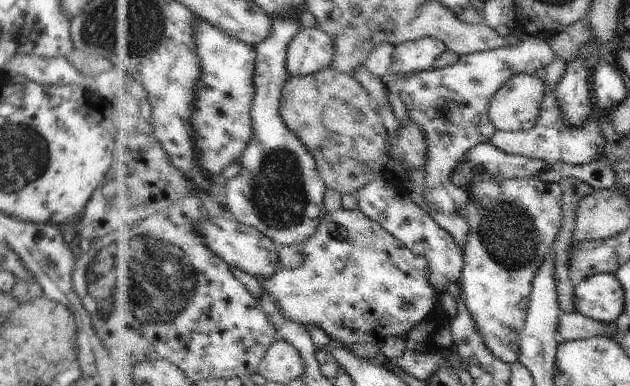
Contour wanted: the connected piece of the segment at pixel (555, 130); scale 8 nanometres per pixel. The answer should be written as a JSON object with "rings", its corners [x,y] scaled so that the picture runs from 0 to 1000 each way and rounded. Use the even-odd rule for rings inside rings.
{"rings":[[[886,223],[867,246],[867,262],[863,262],[863,277],[860,277],[860,298],[857,298],[854,324],[848,334],[824,342],[790,337],[779,368],[810,402],[838,407],[838,412],[848,412],[848,417],[851,412],[875,422],[889,417],[905,427],[925,430],[951,412],[949,396],[962,376],[962,360],[959,360],[957,332],[952,324],[952,306],[948,290],[941,288],[941,306],[933,308],[924,329],[898,324],[895,308],[892,308],[892,288],[889,288],[884,228]]]}

